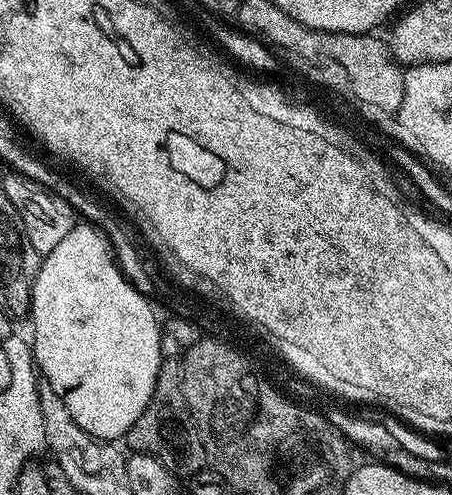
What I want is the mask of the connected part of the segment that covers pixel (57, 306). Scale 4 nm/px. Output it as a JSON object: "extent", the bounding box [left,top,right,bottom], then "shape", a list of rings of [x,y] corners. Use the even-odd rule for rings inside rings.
{"extent":[29,223,161,443],"shape":[[[76,223],[73,231],[40,260],[29,314],[35,328],[33,360],[42,380],[57,391],[57,399],[65,403],[69,415],[86,433],[101,441],[115,443],[126,438],[153,395],[161,364],[161,321],[155,318],[151,306],[152,302],[123,276],[107,237],[93,224]]]}

